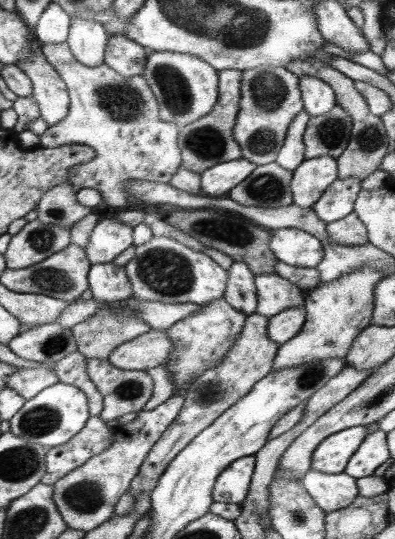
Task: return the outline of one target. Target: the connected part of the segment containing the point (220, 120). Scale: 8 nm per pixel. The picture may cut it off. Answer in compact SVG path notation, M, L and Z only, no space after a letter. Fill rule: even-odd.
M219 70L218 74L218 101L207 115L181 128L177 138L182 159L180 167L198 174L217 164L241 157L240 145L233 139L233 126L239 111L240 96L242 96L240 95L241 71Z

